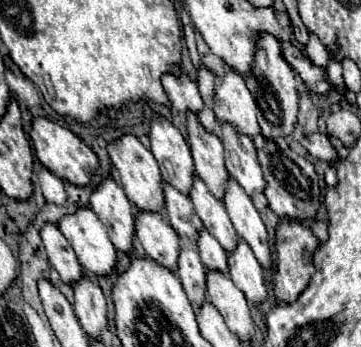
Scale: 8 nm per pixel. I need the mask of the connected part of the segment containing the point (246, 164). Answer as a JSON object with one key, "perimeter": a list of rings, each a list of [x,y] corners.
{"perimeter":[[[220,124],[220,136],[224,142],[226,168],[230,176],[244,188],[248,196],[254,192],[264,192],[266,180],[256,158],[256,148],[248,136],[238,134],[230,124]]]}

